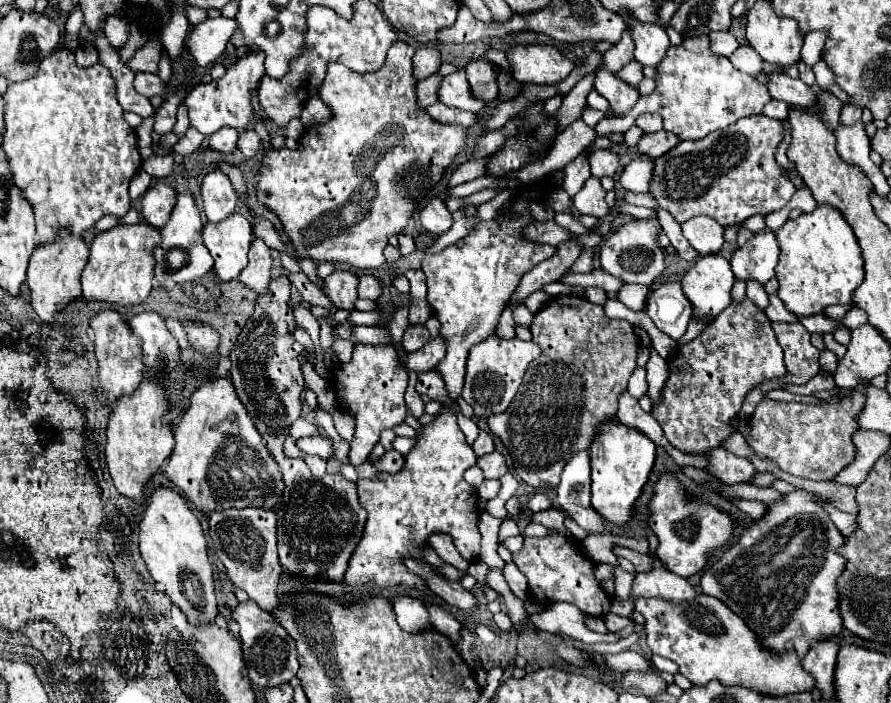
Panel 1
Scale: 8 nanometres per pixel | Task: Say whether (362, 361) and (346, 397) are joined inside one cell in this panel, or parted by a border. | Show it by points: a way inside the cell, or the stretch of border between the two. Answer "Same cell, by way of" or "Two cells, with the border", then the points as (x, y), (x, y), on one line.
Same cell, by way of (353, 392)

